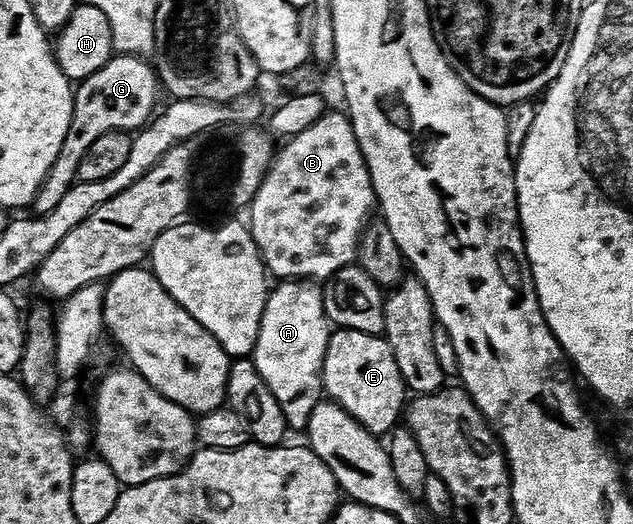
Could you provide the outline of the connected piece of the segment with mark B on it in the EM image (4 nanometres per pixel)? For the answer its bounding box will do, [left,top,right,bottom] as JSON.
[249,111,377,282]

